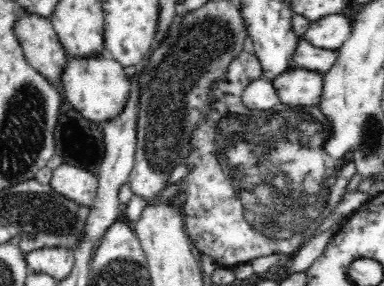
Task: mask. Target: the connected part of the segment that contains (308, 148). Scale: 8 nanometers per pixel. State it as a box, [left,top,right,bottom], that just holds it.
[178,53,356,268]

